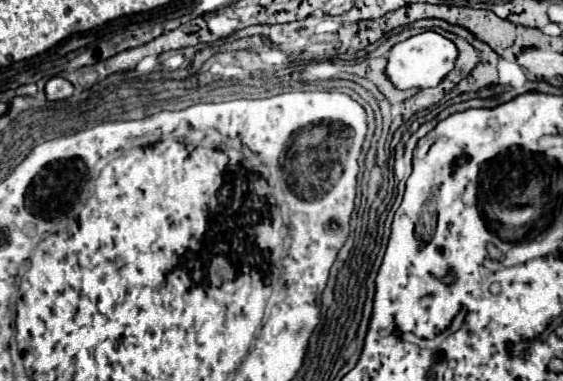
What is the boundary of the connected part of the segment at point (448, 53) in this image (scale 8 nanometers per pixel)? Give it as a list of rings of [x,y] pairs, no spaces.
[[[423,31],[391,47],[391,51],[387,53],[385,75],[389,77],[393,87],[401,91],[429,89],[429,87],[437,87],[453,71],[457,57],[459,57],[459,49],[451,39],[443,37],[437,31]]]

